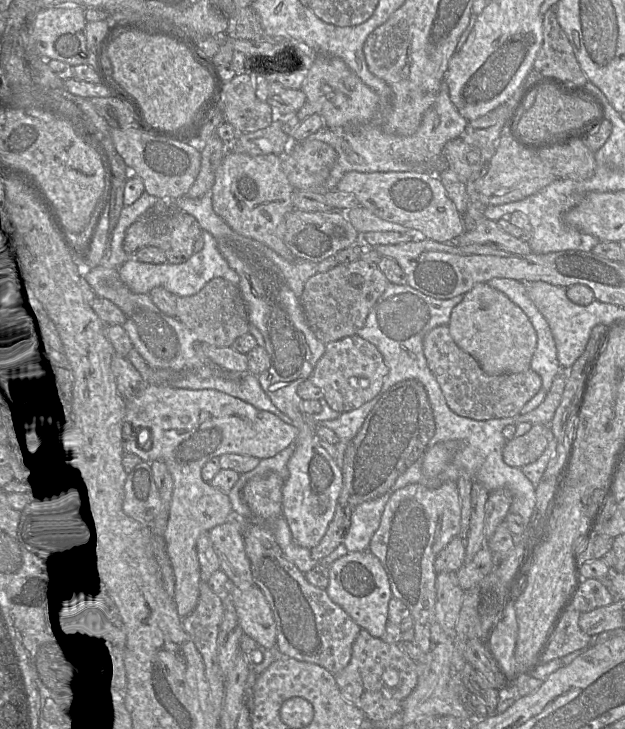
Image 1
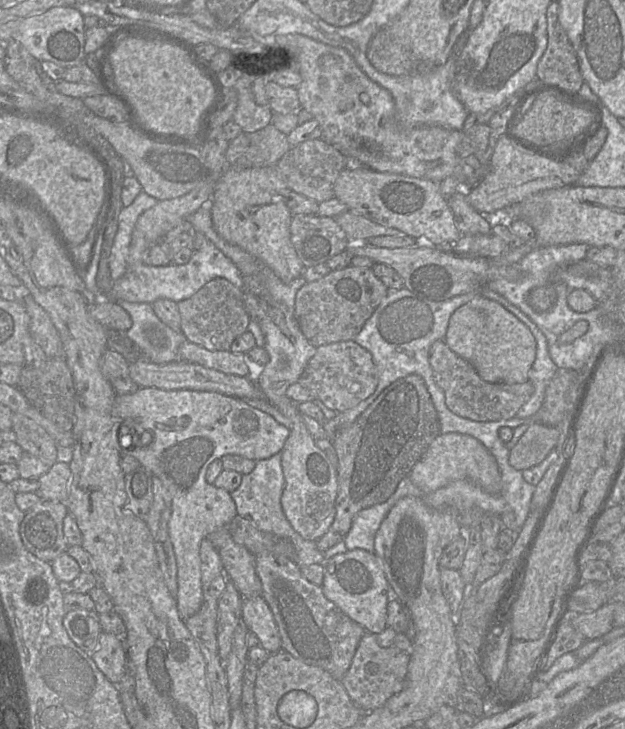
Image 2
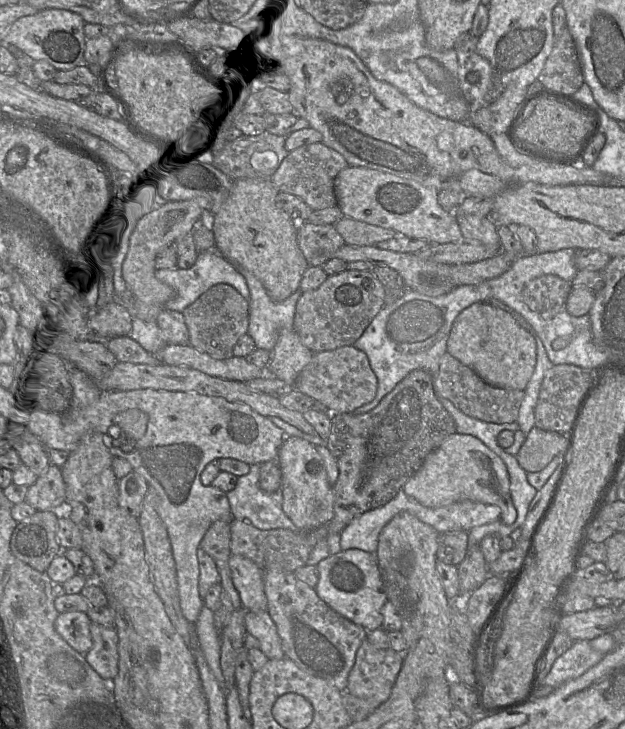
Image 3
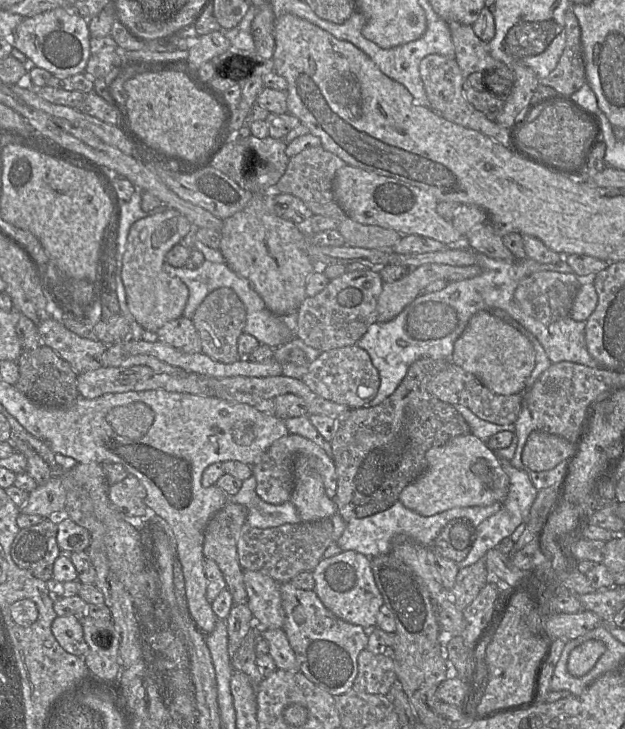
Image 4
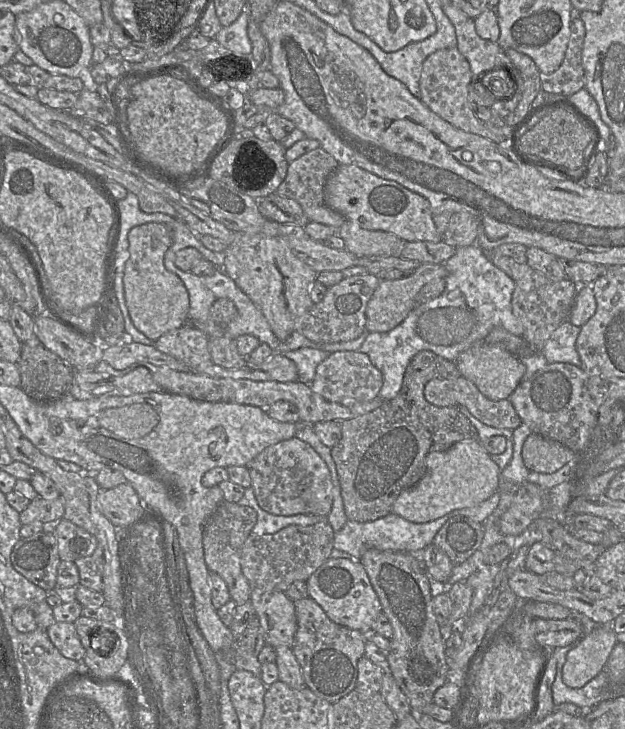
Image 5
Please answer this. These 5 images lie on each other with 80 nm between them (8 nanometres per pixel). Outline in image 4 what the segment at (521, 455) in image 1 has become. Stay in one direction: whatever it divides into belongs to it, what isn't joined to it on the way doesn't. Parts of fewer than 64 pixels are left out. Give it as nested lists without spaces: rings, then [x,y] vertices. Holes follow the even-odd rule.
[[[535,429],[528,436],[526,444],[523,448],[522,462],[531,471],[542,472],[555,468],[562,461],[569,461],[574,453],[575,447],[573,446],[573,443],[567,439]]]

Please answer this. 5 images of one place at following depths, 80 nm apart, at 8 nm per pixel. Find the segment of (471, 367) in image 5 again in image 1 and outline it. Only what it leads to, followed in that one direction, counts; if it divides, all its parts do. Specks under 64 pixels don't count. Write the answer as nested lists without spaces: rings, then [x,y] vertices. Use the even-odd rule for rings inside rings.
[[[488,282],[477,283],[454,307],[448,323],[454,342],[477,360],[488,375],[523,372],[530,368],[537,335],[523,310]]]

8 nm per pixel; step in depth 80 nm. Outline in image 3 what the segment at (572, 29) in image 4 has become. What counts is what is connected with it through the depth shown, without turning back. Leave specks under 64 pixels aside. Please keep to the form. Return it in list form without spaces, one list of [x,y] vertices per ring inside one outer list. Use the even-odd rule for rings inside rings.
[[[561,3],[552,12],[553,48],[538,80],[555,93],[576,93],[584,83],[575,41],[568,29],[566,11]]]

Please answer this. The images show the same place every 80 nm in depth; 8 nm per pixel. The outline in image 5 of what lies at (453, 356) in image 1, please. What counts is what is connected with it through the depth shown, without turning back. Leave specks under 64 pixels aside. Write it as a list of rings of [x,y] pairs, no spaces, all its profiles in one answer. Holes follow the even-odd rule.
[[[463,375],[454,379],[430,380],[425,385],[424,395],[428,402],[438,407],[465,406],[489,426],[514,430],[522,423],[509,398],[490,399]]]

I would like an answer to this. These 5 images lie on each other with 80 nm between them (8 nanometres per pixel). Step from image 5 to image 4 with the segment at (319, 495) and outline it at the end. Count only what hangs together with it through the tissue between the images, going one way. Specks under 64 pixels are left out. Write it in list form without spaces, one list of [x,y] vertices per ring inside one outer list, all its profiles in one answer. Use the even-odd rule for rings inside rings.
[[[289,434],[275,441],[261,456],[260,460],[251,466],[252,473],[256,479],[256,493],[269,504],[283,504],[290,501],[294,488],[293,462],[298,454],[313,456],[317,462],[327,496],[334,500],[337,491],[337,472],[333,459],[311,440],[300,435]]]

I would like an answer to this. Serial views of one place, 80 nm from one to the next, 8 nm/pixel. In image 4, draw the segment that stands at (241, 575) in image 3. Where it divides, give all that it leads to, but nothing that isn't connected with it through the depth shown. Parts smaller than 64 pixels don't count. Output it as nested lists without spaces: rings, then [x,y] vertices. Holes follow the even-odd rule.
[[[243,571],[247,605],[260,629],[282,629],[285,613],[279,583],[258,571]]]

